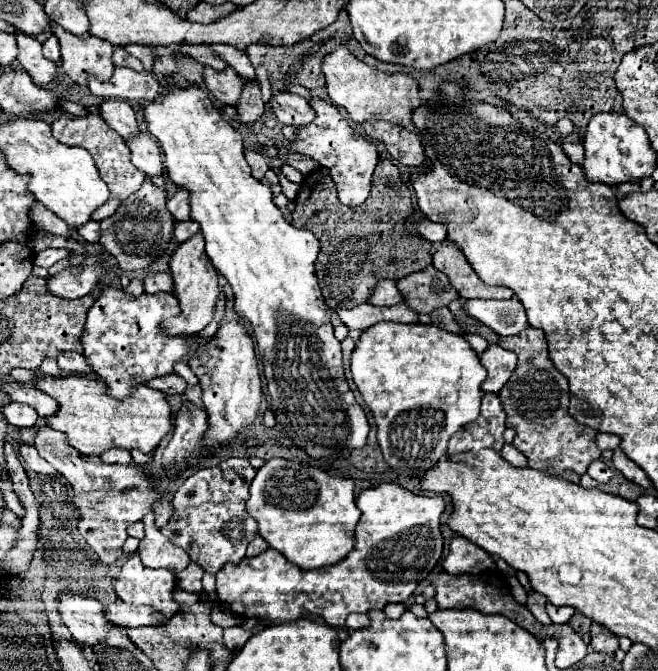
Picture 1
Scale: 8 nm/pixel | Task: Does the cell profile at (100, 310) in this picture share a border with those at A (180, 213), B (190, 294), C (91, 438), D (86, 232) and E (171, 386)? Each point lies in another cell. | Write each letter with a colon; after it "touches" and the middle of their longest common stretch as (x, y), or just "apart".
A: apart
B: touches (173, 316)
C: touches (109, 393)
D: apart
E: touches (158, 376)

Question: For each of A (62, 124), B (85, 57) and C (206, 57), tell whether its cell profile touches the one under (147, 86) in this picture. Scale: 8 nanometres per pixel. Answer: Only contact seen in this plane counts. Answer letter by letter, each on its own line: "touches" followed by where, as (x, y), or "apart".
A: apart
B: touches (98, 78)
C: apart

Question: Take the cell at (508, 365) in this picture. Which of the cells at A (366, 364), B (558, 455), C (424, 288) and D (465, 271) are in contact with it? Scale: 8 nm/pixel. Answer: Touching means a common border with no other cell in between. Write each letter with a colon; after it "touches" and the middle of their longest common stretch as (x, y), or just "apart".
A: touches (486, 373)
B: touches (514, 367)
C: apart
D: apart

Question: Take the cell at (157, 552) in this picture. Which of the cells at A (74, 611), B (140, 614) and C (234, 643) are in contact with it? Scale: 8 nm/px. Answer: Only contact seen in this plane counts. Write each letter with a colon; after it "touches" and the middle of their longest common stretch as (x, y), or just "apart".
A: apart
B: apart
C: apart

